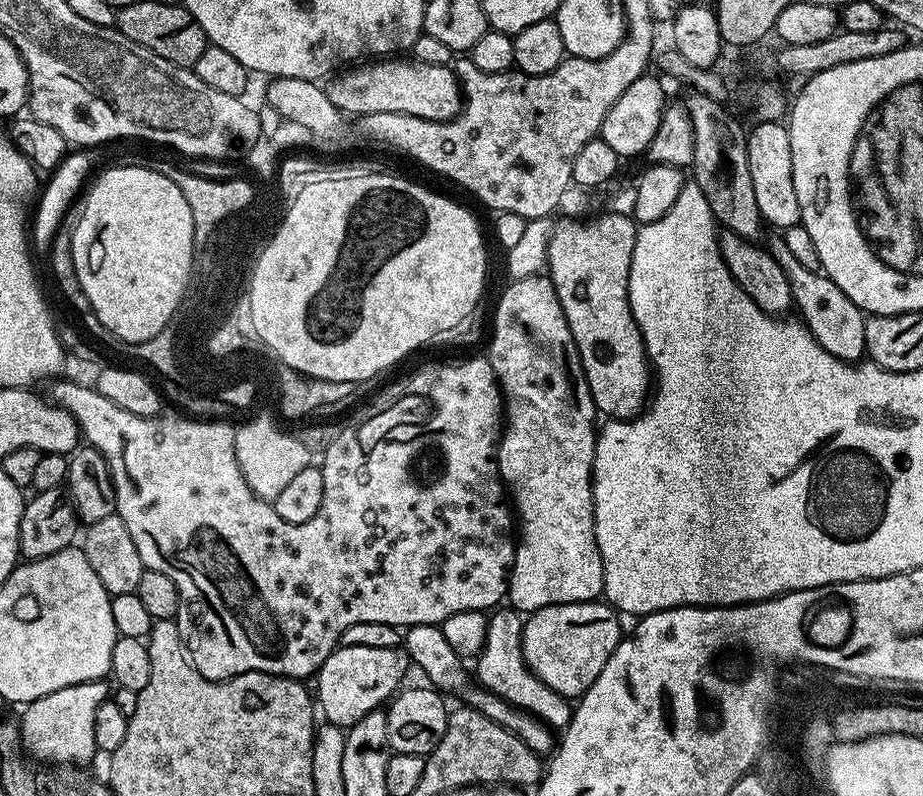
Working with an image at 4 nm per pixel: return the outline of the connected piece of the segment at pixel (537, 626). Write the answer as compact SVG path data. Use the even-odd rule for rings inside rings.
M587 600L546 606L524 620L522 654L528 668L550 690L569 698L583 696L622 639L617 609L607 602Z

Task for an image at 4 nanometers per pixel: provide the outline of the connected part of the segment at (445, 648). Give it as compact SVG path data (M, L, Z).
M419 624L413 628L407 629L402 636L402 647L408 653L409 661L413 665L416 664L424 671L424 676L431 687L439 690L441 693L449 694L453 692L456 696L461 696L463 703L470 708L477 708L482 714L486 714L486 718L490 718L494 722L498 722L498 726L502 726L506 730L510 730L518 738L522 738L522 742L526 742L526 746L530 746L530 750L541 754L548 754L554 748L554 732L547 724L531 716L530 713L515 708L509 704L507 700L502 699L498 694L487 692L475 683L468 684L468 676L470 680L470 672L463 668L466 664L465 657L457 654L454 646L450 646L450 642L446 642L446 634L443 627L439 624Z

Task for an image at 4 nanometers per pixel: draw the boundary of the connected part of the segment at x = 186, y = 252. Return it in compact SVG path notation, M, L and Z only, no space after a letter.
M128 164L125 168L108 168L96 181L91 181L86 195L83 197L82 218L78 218L78 226L72 235L72 257L74 258L74 270L78 274L78 282L86 294L86 298L92 307L92 316L100 319L100 324L108 332L113 332L125 345L142 343L143 340L154 338L160 330L171 322L171 316L175 314L176 308L182 304L189 289L189 277L194 272L192 243L192 219L190 218L190 206L186 206L186 198L182 198L182 190L168 182L168 179L155 167L135 168Z

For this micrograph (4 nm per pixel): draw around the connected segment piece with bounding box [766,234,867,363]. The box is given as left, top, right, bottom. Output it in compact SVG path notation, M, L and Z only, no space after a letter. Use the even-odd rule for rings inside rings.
M772 235L776 236L766 241L766 247L778 262L778 266L782 266L790 282L792 303L795 311L797 313L800 311L799 319L808 329L808 333L816 339L818 346L822 346L822 350L834 354L838 359L848 363L859 361L865 355L865 322L867 320L865 313L856 307L838 286L834 286L834 282L830 277L825 276L823 271L806 270L806 266L802 266L802 262L798 262L798 258L790 254L783 235Z

